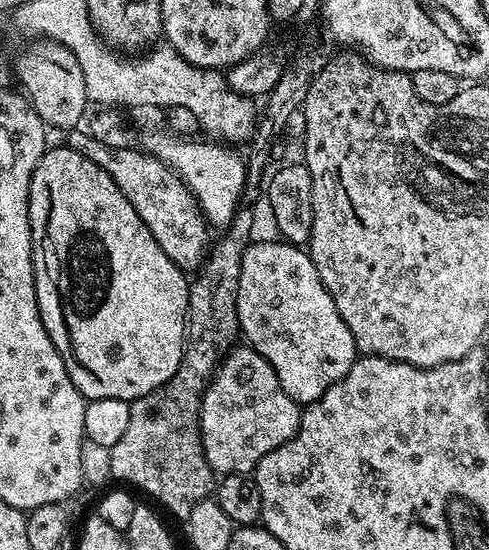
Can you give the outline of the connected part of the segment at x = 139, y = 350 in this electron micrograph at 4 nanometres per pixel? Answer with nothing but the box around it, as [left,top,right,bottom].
[29,144,190,403]

